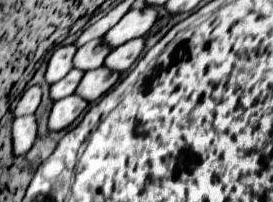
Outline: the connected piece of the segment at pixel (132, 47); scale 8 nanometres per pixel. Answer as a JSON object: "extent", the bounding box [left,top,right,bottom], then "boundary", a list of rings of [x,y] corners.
{"extent":[104,39,146,71],"boundary":[[[132,39],[120,47],[116,47],[104,61],[106,67],[110,67],[112,71],[128,71],[140,57],[142,49],[144,49],[146,39]]]}

